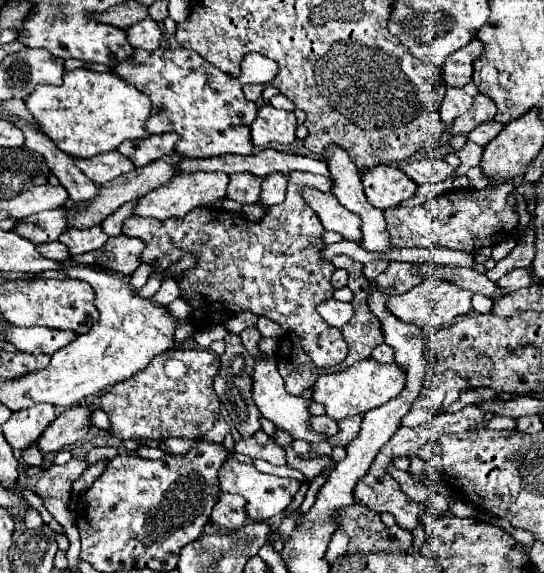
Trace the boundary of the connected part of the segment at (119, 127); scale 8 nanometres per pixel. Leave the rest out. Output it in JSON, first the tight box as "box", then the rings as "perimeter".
{"box":[26,69,150,157],"perimeter":[[[74,69],[64,73],[64,83],[60,87],[38,85],[26,99],[26,105],[44,129],[44,133],[56,143],[60,151],[64,151],[70,157],[94,157],[102,151],[116,149],[126,139],[142,139],[146,135],[144,125],[150,113],[150,99],[144,93],[140,93],[134,85],[128,85],[114,71],[98,73],[92,69]]]}

